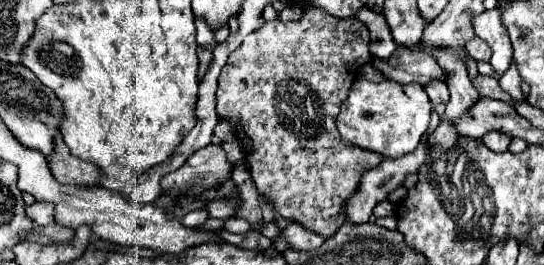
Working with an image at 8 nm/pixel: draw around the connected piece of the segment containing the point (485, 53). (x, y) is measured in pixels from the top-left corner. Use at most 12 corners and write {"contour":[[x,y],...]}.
{"contour":[[479,37],[469,39],[467,53],[475,61],[489,61],[491,49]]}

